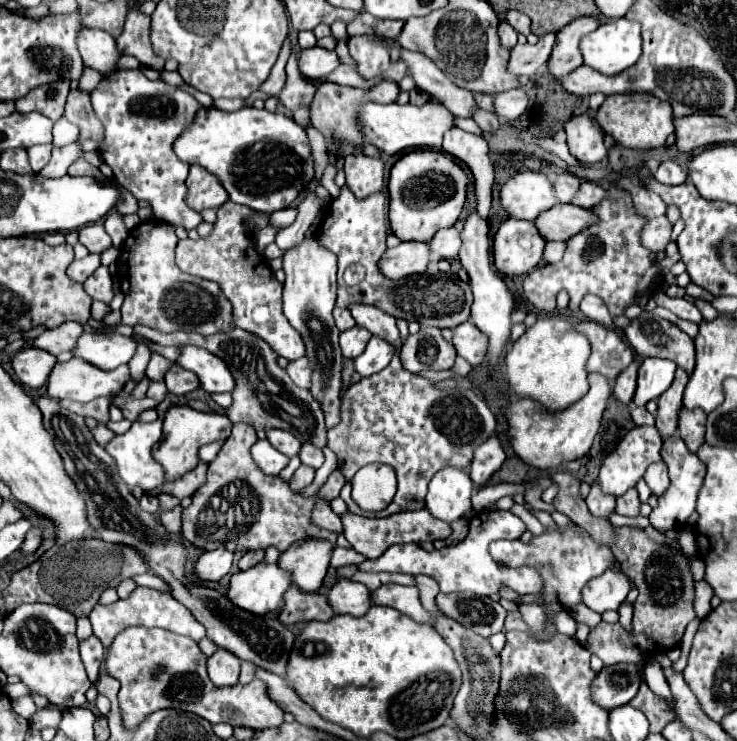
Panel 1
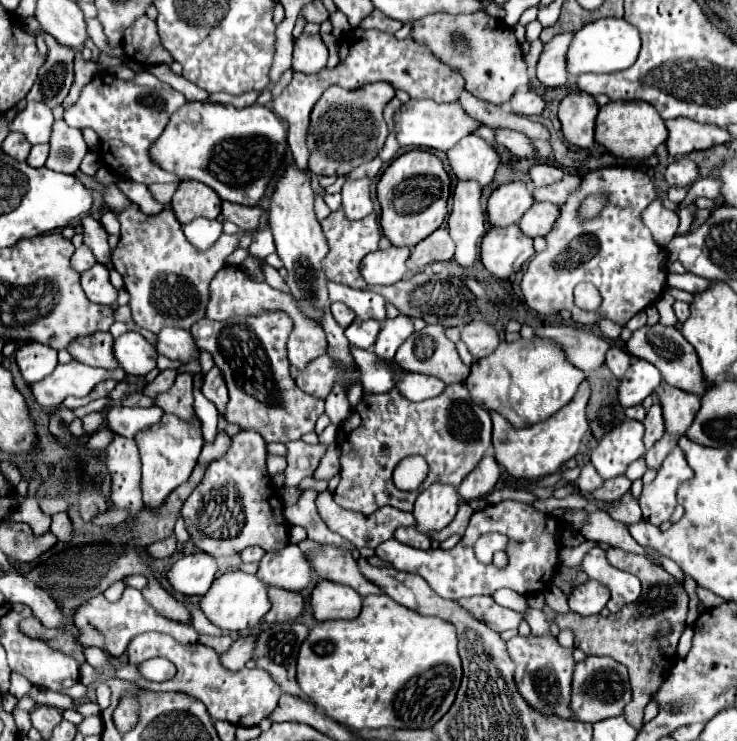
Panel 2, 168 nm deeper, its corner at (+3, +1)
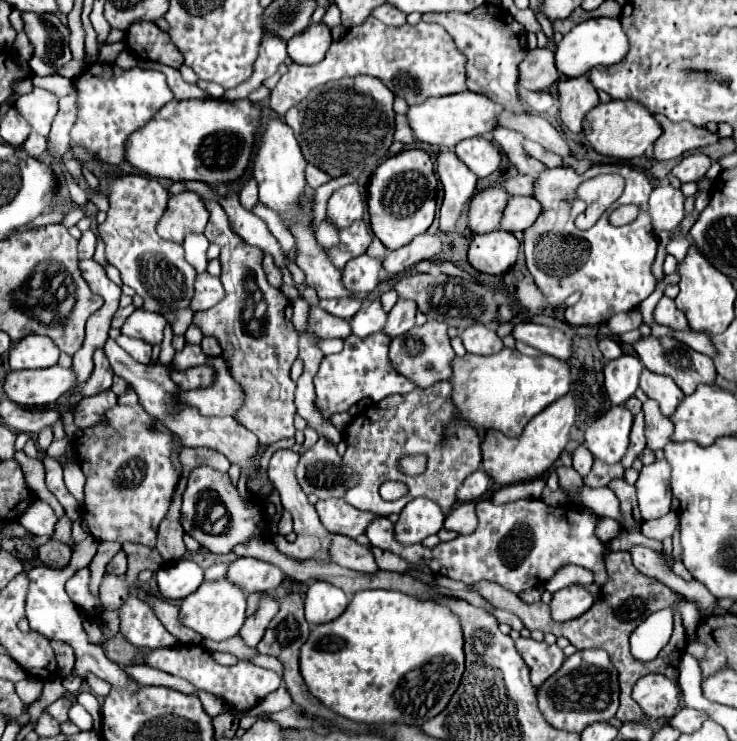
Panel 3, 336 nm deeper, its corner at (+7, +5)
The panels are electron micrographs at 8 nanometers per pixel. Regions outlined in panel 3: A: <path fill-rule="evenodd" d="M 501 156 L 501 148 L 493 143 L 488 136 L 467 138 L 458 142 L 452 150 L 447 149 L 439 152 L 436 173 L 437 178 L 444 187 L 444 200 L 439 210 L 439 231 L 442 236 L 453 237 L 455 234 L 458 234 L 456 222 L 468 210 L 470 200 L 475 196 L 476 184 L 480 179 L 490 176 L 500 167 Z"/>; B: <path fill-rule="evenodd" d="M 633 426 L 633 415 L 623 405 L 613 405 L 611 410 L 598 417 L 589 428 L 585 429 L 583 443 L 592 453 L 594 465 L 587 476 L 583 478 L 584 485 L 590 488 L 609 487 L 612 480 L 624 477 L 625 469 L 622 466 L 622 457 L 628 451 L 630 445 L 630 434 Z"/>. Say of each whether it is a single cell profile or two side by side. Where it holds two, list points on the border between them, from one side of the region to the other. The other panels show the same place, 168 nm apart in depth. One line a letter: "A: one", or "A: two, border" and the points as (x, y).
A: two, border (452, 149), (456, 156), (479, 179)
B: two, border (594, 459), (597, 458), (606, 463), (620, 462)

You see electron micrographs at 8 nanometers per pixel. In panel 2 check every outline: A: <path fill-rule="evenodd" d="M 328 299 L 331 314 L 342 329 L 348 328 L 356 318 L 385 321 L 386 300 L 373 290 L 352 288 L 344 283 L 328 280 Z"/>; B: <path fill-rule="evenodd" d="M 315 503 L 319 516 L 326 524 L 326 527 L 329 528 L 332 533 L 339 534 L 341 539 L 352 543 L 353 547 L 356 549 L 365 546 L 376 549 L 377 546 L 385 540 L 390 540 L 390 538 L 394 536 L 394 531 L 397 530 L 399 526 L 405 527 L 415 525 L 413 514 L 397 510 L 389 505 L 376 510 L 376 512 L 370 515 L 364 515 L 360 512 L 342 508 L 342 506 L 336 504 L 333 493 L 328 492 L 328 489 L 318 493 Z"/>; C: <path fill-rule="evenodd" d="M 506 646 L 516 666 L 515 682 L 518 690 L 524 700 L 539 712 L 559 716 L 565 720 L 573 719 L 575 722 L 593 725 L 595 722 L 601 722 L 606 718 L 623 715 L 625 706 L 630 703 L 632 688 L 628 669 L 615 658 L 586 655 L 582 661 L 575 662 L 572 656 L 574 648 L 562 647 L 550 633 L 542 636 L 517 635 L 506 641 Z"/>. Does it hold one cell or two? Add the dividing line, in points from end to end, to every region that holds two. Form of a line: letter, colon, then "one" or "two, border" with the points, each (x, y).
A: two, border (330, 304), (340, 301), (347, 305), (357, 317)
B: one
C: two, border (576, 662), (571, 674), (571, 694), (568, 701), (573, 718)

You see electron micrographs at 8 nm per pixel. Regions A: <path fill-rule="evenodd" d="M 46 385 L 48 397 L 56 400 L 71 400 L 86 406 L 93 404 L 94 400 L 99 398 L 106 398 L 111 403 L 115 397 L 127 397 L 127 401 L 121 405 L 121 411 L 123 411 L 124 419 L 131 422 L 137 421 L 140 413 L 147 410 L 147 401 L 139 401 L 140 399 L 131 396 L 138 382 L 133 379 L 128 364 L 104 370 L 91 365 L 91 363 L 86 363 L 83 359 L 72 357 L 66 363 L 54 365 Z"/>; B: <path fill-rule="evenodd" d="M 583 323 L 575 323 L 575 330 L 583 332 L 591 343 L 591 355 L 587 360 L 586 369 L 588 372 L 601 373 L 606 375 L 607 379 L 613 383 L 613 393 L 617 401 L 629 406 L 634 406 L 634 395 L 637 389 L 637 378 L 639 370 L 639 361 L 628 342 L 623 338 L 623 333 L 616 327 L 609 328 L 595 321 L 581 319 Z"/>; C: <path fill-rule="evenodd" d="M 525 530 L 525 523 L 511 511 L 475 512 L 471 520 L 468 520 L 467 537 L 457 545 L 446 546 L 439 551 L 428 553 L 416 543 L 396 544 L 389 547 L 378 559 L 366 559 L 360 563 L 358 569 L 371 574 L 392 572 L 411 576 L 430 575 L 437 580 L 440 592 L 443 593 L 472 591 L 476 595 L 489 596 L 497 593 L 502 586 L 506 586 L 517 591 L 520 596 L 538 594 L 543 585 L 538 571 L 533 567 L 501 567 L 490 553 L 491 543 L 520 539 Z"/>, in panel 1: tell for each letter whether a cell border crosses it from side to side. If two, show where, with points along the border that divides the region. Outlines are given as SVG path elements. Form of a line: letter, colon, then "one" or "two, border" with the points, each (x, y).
A: one
B: two, border (636, 360), (624, 370), (613, 383)
C: one

